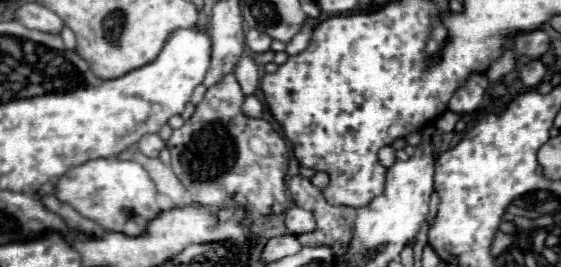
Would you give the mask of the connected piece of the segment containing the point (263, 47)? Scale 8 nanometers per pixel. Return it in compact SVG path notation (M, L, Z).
M248 30L246 34L246 46L252 50L252 52L266 52L270 50L270 44L272 44L272 38L270 36L264 36L264 32L256 32L256 30Z

